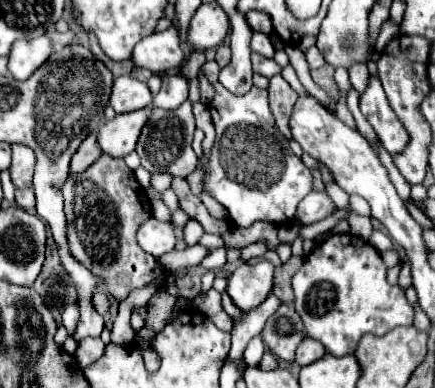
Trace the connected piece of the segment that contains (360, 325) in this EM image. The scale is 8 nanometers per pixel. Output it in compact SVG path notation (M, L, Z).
M353 233L329 235L321 245L317 245L311 251L311 255L307 255L305 265L295 273L293 291L295 291L295 309L305 323L307 335L321 341L327 353L335 357L355 353L357 343L365 333L385 335L393 327L413 325L413 307L407 303L405 291L399 285L387 283L387 267L381 259L381 253L377 253L377 249L369 241Z

